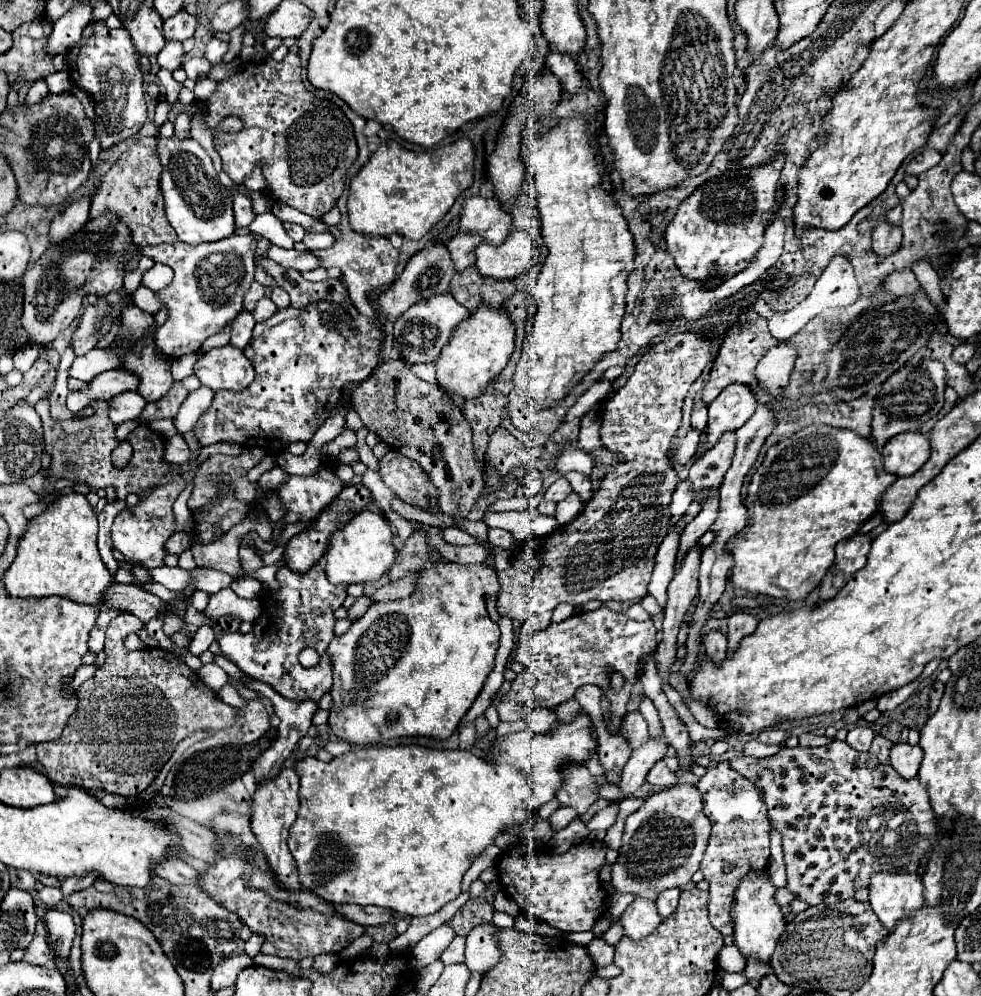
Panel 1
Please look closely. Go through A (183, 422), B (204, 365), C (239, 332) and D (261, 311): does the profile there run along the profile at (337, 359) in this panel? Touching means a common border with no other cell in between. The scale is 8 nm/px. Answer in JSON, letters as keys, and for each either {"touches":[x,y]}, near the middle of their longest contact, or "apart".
{"A":{"touches":[204,412]},"B":{"touches":[250,382]},"C":{"touches":[251,336]},"D":{"touches":[269,317]}}

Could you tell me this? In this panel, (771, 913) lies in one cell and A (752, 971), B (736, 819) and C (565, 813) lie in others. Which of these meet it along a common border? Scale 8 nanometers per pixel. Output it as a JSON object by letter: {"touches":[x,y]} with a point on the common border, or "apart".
{"A":{"touches":[758,958]},"B":{"touches":[734,892]},"C":"apart"}

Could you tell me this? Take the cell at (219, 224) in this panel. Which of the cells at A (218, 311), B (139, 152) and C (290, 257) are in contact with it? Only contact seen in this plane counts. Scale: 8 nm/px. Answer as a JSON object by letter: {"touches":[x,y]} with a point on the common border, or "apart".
{"A":{"touches":[203,242]},"B":{"touches":[160,190]},"C":"apart"}

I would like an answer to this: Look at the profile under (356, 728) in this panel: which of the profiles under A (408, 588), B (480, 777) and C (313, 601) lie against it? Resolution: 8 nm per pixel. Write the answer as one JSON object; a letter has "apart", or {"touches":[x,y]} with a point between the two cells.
{"A":{"touches":[403,597]},"B":{"touches":[367,745]},"C":{"touches":[331,664]}}

